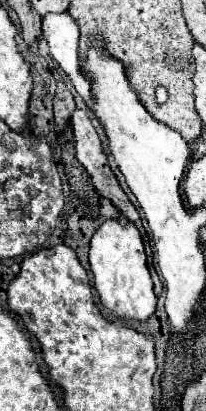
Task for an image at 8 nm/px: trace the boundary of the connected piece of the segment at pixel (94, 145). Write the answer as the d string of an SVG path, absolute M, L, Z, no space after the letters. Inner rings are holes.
M75 110L71 116L71 128L75 134L75 156L77 156L79 164L83 164L85 170L89 172L95 190L101 196L109 198L113 202L113 206L121 214L125 214L129 218L129 222L133 222L137 226L137 218L139 218L137 208L131 204L129 196L119 186L119 180L109 166L107 154L101 146L97 130L91 124L89 114L83 110Z

